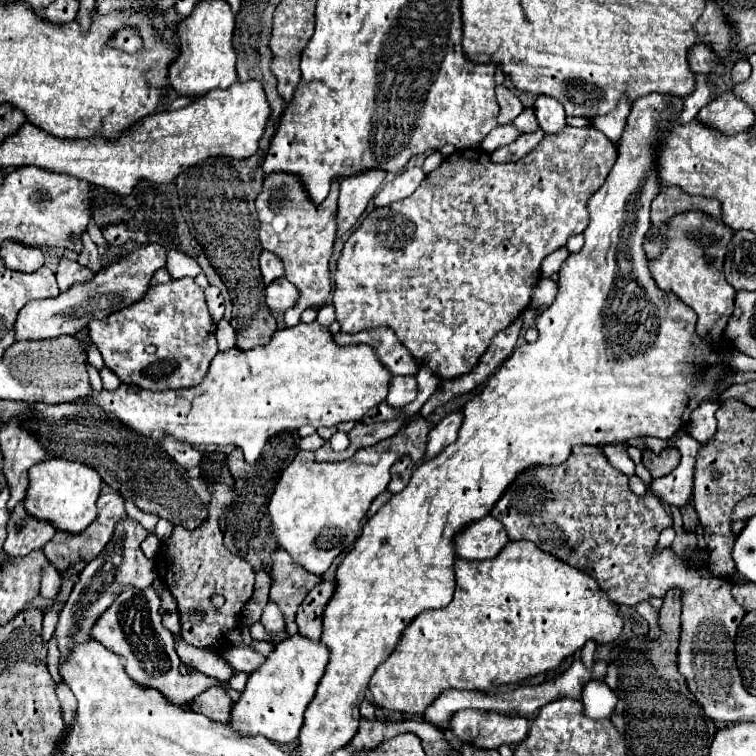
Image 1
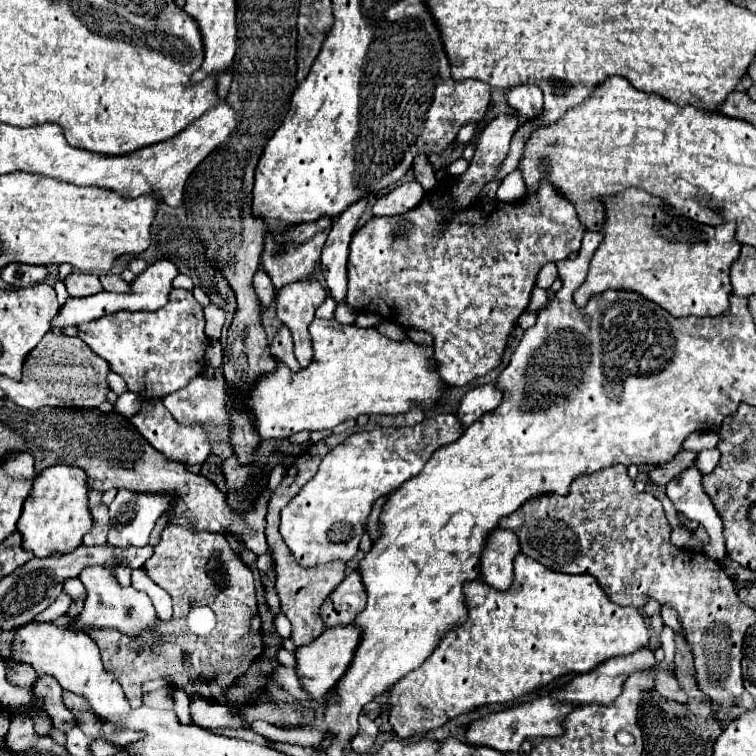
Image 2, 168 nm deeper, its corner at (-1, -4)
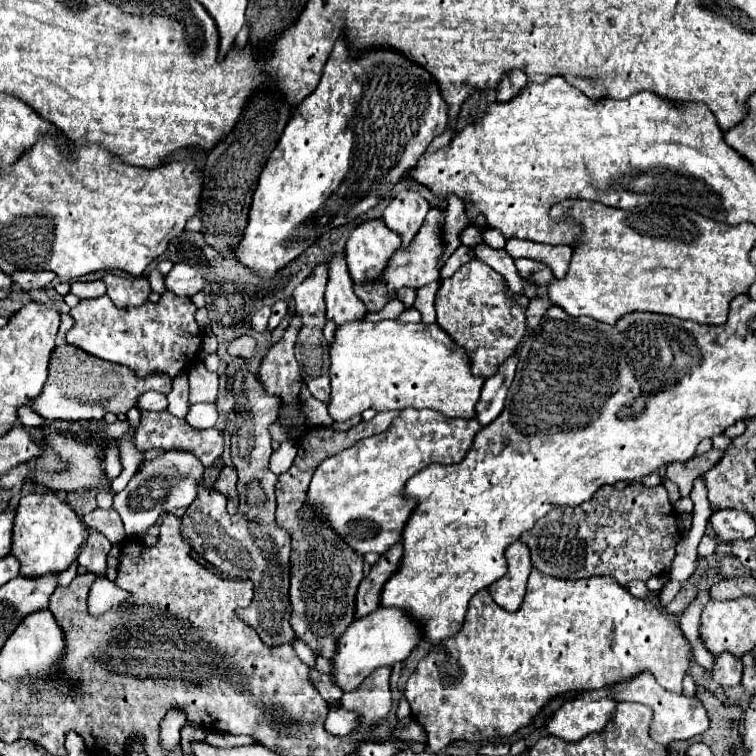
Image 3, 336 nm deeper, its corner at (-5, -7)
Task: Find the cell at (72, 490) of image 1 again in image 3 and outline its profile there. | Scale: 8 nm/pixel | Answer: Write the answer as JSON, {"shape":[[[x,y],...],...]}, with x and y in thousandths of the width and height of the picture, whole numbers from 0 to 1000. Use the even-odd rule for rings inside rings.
{"shape":[[[70,651],[60,653],[38,653],[25,661],[20,690],[17,690],[17,709],[15,709],[15,728],[12,733],[25,741],[28,762],[33,765],[49,765],[65,757],[83,757],[91,751],[91,746],[102,738],[107,730],[107,722],[112,722],[115,698],[104,688],[86,664],[81,664],[78,656]]]}

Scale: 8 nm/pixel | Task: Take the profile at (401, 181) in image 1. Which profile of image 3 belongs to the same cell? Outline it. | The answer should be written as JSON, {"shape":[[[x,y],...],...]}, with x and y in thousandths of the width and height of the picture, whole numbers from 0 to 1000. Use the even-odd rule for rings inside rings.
{"shape":[[[533,251],[509,275],[507,291],[520,307],[530,310],[533,317],[530,328],[538,328],[546,320],[549,310],[554,307],[565,280],[567,280],[567,267],[562,262],[557,262],[552,254]]]}

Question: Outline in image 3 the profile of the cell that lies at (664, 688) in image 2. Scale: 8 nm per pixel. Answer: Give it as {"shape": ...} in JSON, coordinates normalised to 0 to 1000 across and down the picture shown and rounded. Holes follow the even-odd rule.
{"shape":[[[845,892],[843,897],[832,899],[832,905],[829,902],[816,905],[808,913],[811,913],[811,918],[816,918],[816,926],[848,929],[864,939],[858,974],[872,984],[885,984],[893,979],[911,979],[938,963],[938,947],[922,923],[909,923],[906,918],[885,918],[877,907],[872,907],[866,902],[866,897],[861,892]]]}

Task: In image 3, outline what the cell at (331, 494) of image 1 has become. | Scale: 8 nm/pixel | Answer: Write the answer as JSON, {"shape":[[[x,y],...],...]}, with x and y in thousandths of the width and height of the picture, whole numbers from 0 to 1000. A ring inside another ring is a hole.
{"shape":[[[530,542],[530,548],[517,558],[512,571],[504,571],[488,582],[475,585],[472,590],[454,595],[433,608],[427,608],[411,635],[409,646],[409,659],[406,664],[411,667],[409,672],[401,672],[401,688],[409,688],[414,680],[427,683],[438,698],[475,733],[485,730],[499,730],[509,733],[520,720],[530,717],[533,698],[546,680],[546,672],[552,664],[546,659],[536,656],[536,638],[549,630],[554,622],[560,622],[567,614],[604,614],[615,606],[620,598],[628,574],[636,569],[636,561],[626,556],[612,556],[612,553],[591,553],[586,548],[578,548],[575,542]]]}

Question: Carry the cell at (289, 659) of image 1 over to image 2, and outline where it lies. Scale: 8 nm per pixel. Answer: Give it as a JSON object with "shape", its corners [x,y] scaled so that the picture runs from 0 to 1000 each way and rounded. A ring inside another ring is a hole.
{"shape":[[[456,827],[456,829],[430,832],[409,853],[390,858],[390,872],[393,872],[390,890],[398,901],[401,914],[414,927],[419,930],[430,927],[430,919],[435,917],[435,911],[446,903],[446,898],[451,898],[451,893],[456,890],[456,882],[462,882],[462,872],[467,869],[467,856],[472,856],[472,835],[467,827]]]}

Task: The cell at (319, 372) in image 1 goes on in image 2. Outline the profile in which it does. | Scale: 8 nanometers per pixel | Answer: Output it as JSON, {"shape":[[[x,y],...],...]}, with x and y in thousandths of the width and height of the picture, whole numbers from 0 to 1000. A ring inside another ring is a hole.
{"shape":[[[414,422],[409,430],[409,443],[414,454],[414,475],[406,485],[398,485],[393,493],[388,493],[372,475],[364,480],[364,491],[348,493],[329,515],[313,515],[303,512],[300,501],[290,488],[284,488],[282,499],[261,499],[250,507],[250,512],[242,512],[239,517],[231,517],[218,525],[218,541],[231,552],[239,562],[284,562],[292,565],[295,560],[306,560],[308,544],[311,546],[327,546],[335,552],[337,570],[345,581],[374,581],[396,570],[430,570],[440,567],[448,560],[459,554],[472,554],[475,549],[522,549],[536,546],[546,533],[554,533],[557,538],[575,536],[586,522],[591,509],[586,501],[581,501],[578,491],[570,491],[573,475],[573,459],[549,456],[544,448],[536,451],[520,451],[499,440],[496,433],[475,435],[470,430],[448,430],[443,422]]]}

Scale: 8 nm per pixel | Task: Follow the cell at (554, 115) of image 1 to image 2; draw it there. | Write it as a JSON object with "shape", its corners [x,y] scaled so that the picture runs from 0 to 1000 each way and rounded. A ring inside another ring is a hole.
{"shape":[[[679,115],[671,120],[671,136],[697,157],[708,157],[718,147],[718,123],[713,115]]]}

